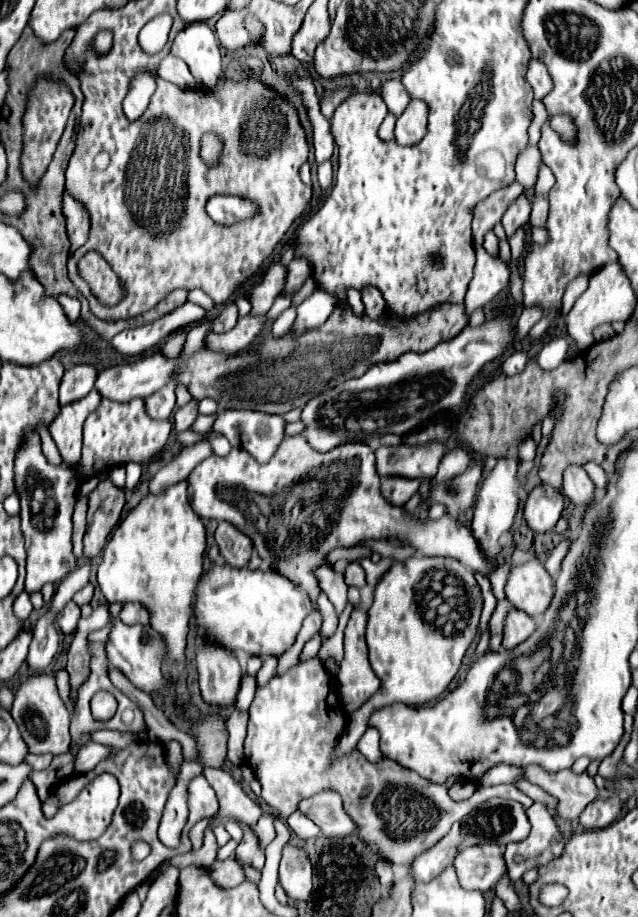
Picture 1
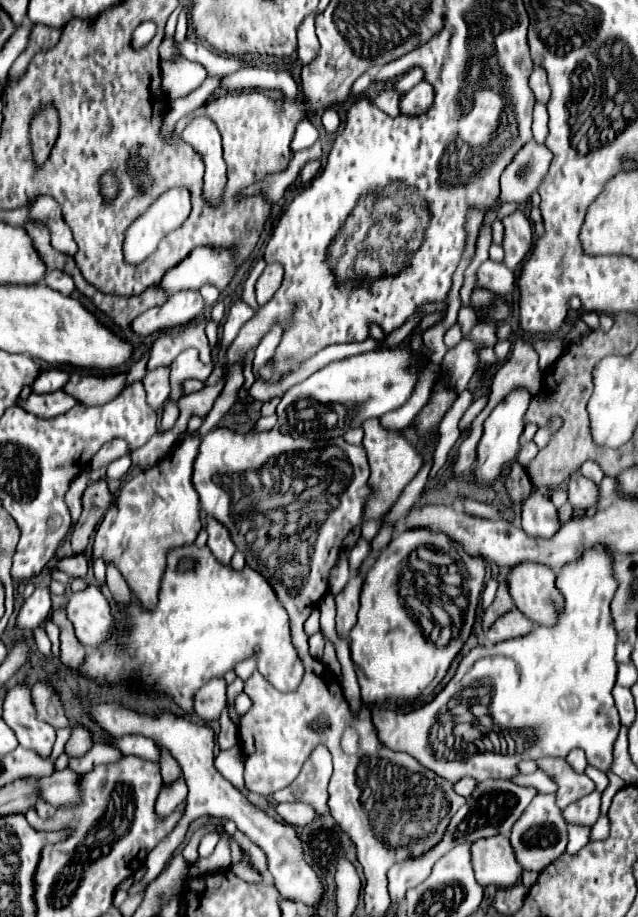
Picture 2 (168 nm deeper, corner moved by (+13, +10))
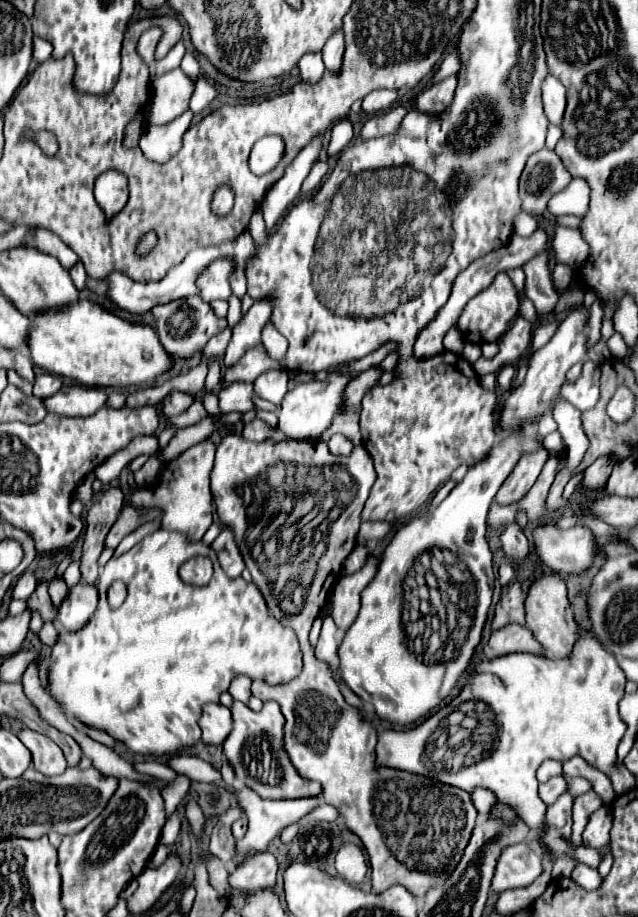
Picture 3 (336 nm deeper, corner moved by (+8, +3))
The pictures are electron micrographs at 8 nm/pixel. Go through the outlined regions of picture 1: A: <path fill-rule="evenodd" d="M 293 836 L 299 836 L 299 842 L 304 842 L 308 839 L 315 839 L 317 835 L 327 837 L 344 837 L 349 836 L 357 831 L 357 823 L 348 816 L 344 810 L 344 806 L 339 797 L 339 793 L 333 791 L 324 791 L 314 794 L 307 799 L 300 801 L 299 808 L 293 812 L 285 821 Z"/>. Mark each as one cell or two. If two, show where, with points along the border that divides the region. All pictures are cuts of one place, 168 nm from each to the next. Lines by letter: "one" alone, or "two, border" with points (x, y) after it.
A: two, border (298, 808), (317, 826), (320, 834)

